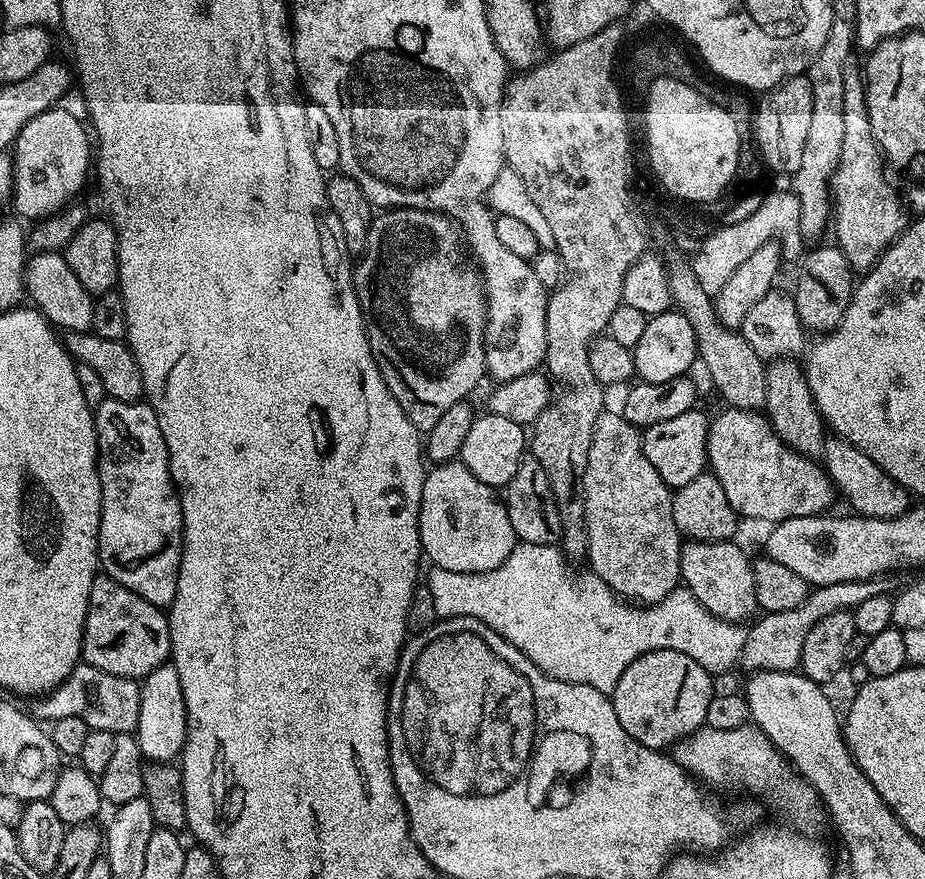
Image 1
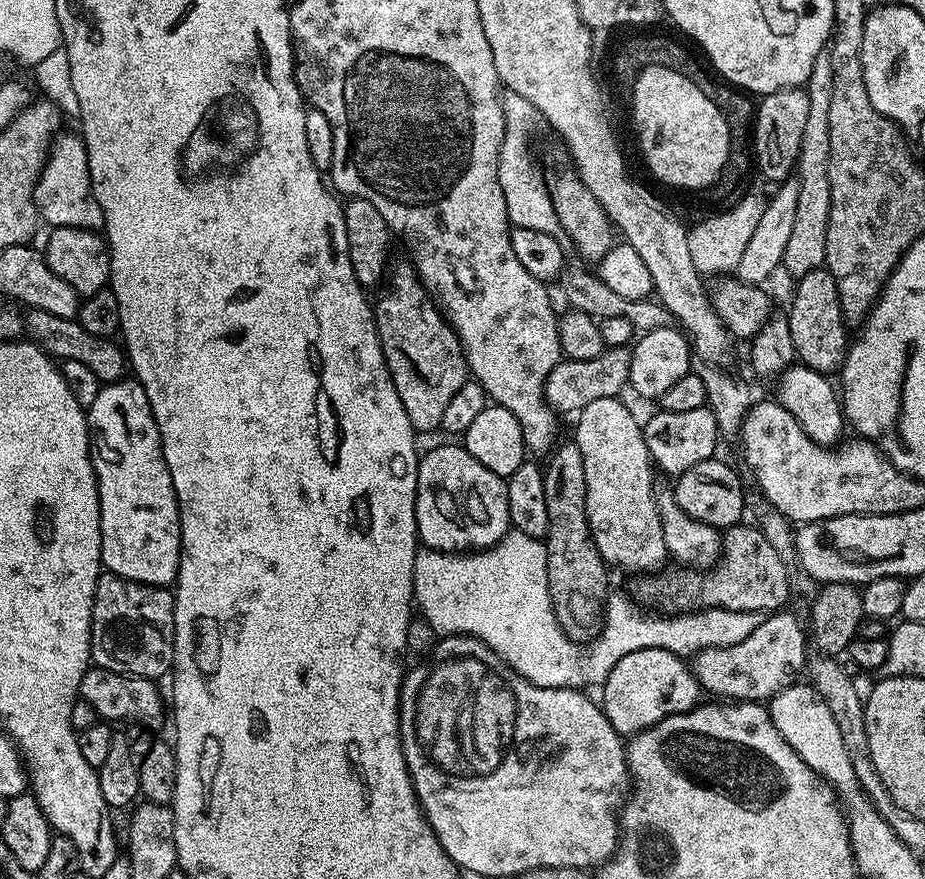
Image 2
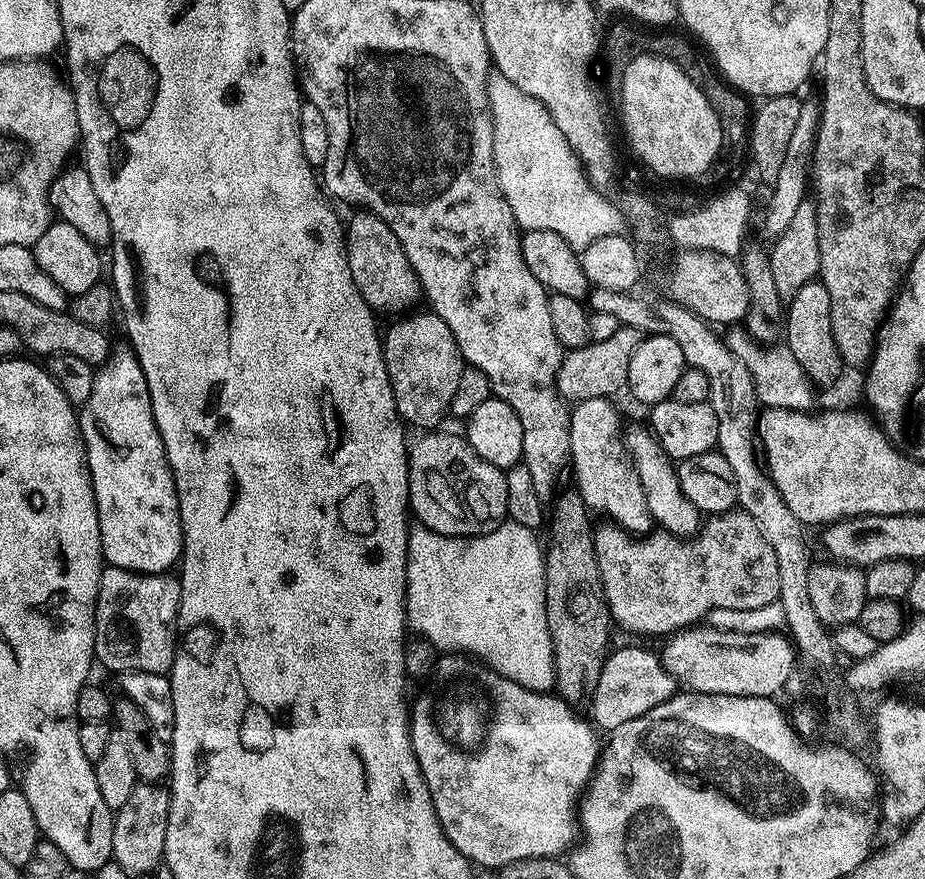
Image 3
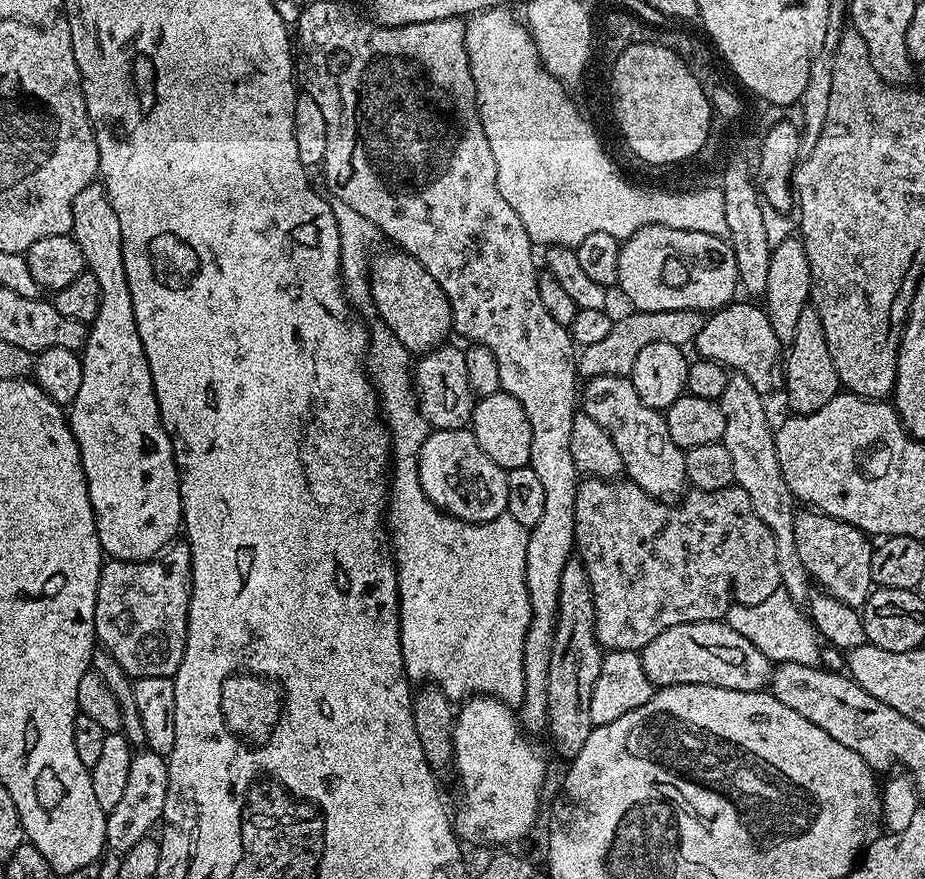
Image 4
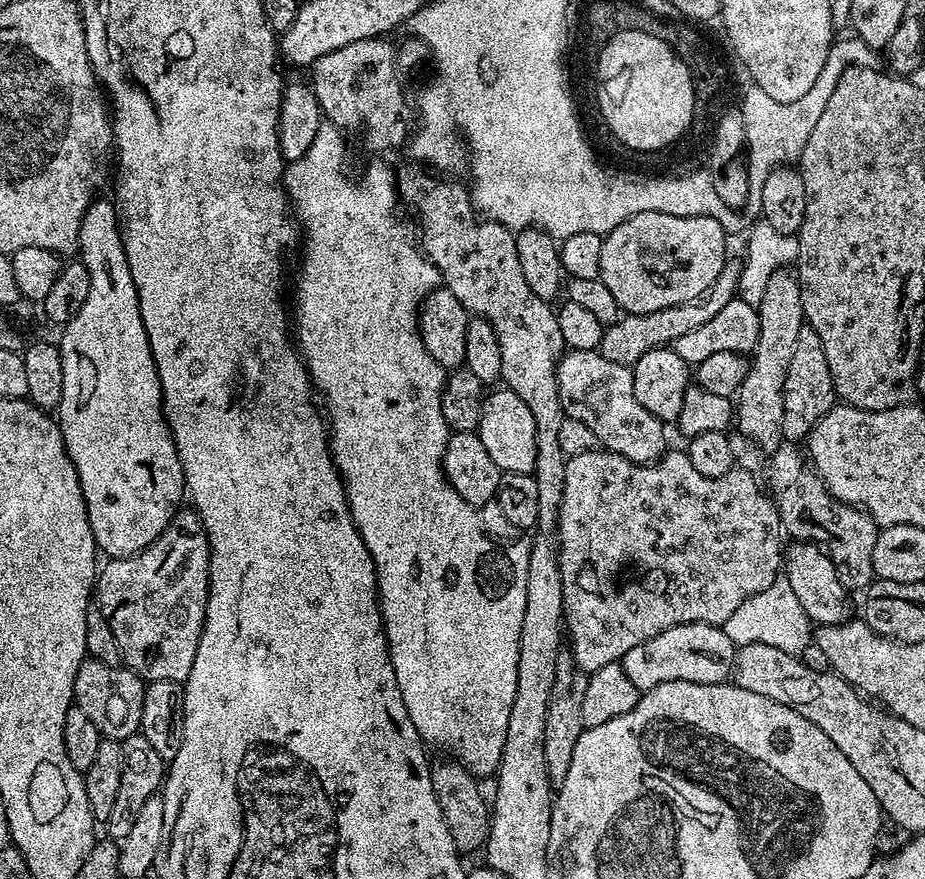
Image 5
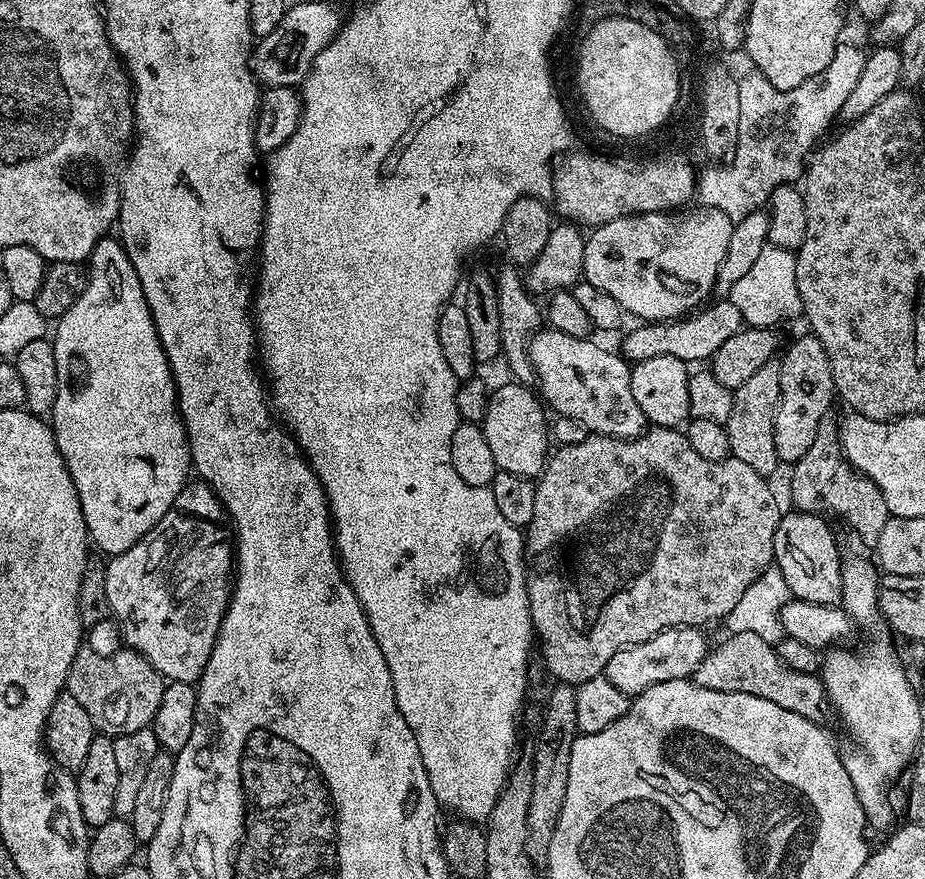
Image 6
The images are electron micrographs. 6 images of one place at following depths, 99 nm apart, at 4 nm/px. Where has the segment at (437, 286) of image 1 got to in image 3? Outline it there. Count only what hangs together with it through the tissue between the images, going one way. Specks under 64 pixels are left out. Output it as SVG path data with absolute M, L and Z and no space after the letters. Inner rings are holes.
M425 310L418 316L407 315L382 336L384 361L390 378L396 409L405 425L413 424L420 430L436 430L452 410L454 390L458 390L458 378L465 368L464 356L458 350L450 326L442 322L435 312Z

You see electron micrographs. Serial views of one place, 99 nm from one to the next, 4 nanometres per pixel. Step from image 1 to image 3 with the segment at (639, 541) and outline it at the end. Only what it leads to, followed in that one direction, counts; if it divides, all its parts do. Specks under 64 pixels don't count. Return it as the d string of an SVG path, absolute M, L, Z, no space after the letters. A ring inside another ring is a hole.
M586 398L573 403L570 411L570 472L576 475L575 491L593 513L606 512L611 521L634 534L644 534L654 521L646 506L646 494L628 447L624 444L620 418L608 398Z

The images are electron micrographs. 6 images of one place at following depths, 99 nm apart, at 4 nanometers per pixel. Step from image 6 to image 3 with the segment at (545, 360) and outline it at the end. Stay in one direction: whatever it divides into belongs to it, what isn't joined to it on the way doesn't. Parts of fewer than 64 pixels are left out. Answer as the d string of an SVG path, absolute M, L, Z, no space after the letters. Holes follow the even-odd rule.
M636 424L632 429L623 433L624 444L628 447L628 454L631 456L634 466L638 470L638 478L642 482L642 488L646 494L646 506L648 513L652 516L653 521L663 531L670 532L675 536L691 538L700 531L702 523L702 514L686 498L682 492L682 482L676 473L676 464L662 450L658 438L652 433L651 427Z

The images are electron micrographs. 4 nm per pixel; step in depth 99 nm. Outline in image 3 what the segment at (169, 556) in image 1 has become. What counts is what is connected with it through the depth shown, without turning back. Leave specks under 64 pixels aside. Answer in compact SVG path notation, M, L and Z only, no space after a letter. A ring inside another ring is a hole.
M127 343L113 347L107 360L95 369L94 390L79 409L80 437L84 440L84 454L88 462L88 474L94 486L94 498L98 506L98 526L105 561L113 568L125 568L131 572L144 572L147 576L164 574L181 559L184 551L184 531L180 525L180 507L176 483L168 465L168 455L154 422L154 410L150 402L150 390L146 386L146 374Z

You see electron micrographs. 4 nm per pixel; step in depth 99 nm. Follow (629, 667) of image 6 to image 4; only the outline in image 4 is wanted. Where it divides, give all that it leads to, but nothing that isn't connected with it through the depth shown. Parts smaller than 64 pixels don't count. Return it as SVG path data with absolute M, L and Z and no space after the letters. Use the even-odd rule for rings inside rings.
M718 620L670 626L670 630L662 630L654 642L640 649L639 654L646 678L660 688L675 684L709 684L730 690L759 692L769 687L774 667L773 661L768 660L754 642L742 638L742 634L727 622Z

